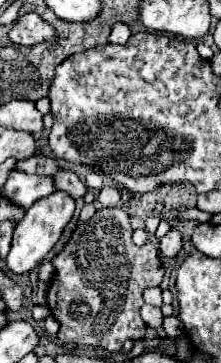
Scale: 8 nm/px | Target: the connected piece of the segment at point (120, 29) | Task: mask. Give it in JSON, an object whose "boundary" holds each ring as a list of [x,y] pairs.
{"boundary":[[[115,23],[109,43],[127,43],[127,39],[129,39],[129,27],[125,23]]]}

